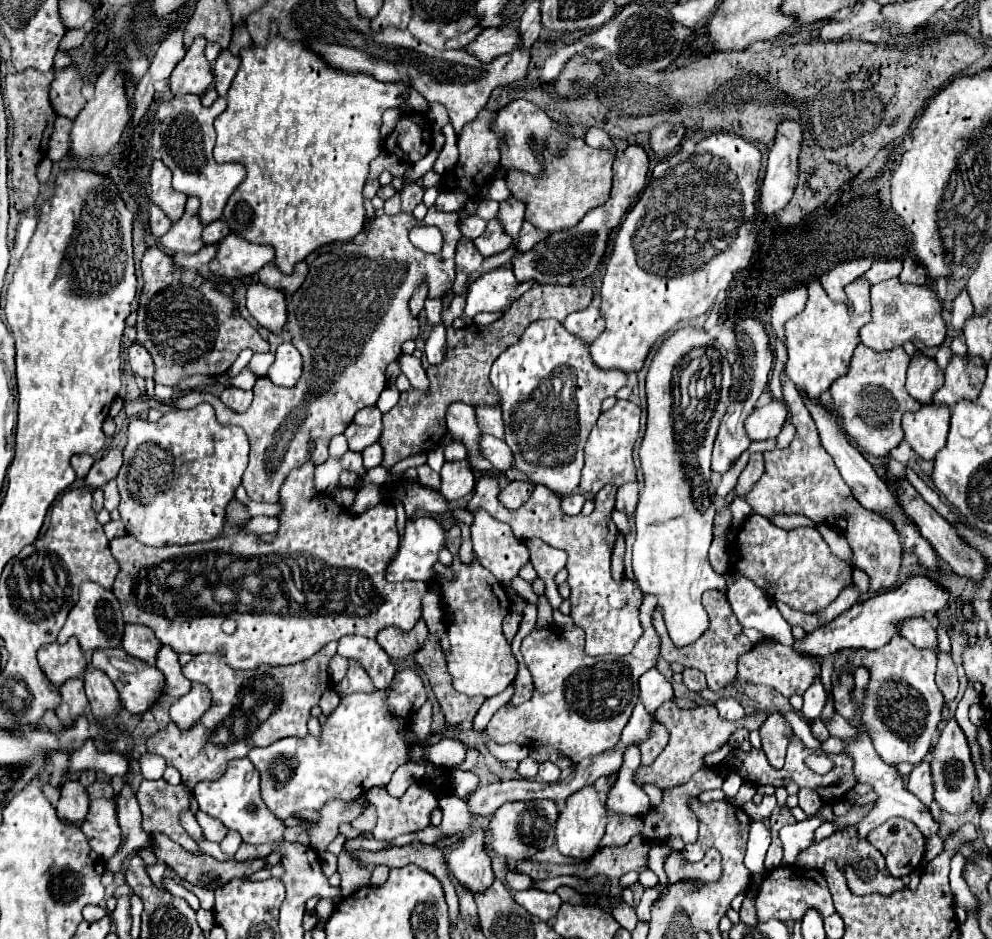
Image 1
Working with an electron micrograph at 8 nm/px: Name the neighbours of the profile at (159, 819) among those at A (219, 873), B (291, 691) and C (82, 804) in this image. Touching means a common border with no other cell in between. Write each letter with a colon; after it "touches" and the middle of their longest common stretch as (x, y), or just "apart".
A: touches (175, 842)
B: touches (185, 787)
C: apart

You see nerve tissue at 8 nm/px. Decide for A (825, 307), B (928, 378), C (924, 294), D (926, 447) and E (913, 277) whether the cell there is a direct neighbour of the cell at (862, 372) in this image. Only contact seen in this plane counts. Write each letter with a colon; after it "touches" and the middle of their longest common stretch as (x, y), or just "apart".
A: touches (846, 370)
B: touches (905, 383)
C: touches (879, 351)
D: touches (902, 416)
E: apart

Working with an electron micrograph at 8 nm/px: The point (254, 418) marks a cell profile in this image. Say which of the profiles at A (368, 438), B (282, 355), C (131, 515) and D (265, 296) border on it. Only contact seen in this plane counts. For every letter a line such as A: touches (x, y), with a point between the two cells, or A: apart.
A: touches (355, 413)
B: touches (301, 369)
C: touches (225, 424)
D: touches (286, 316)

